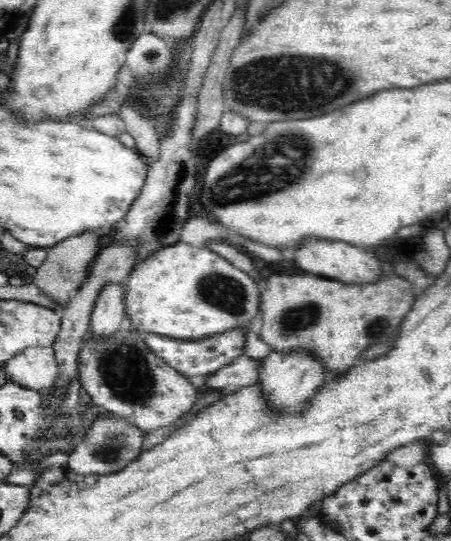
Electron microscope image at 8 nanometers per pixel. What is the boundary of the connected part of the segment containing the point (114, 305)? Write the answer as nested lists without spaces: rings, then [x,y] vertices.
[[[108,283],[96,299],[92,311],[92,336],[110,337],[125,328],[126,313],[122,283]]]

